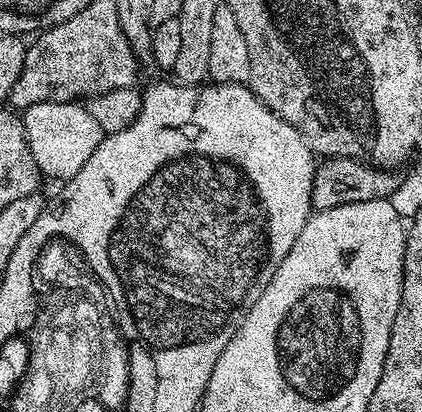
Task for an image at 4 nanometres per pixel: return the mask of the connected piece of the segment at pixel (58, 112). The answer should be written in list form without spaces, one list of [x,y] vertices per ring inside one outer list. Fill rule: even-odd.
[[[81,102],[72,103],[37,103],[25,108],[20,118],[26,130],[26,140],[32,149],[32,157],[39,171],[47,180],[65,181],[76,177],[84,169],[84,161],[96,153],[102,144],[104,133],[92,117],[89,106]]]

